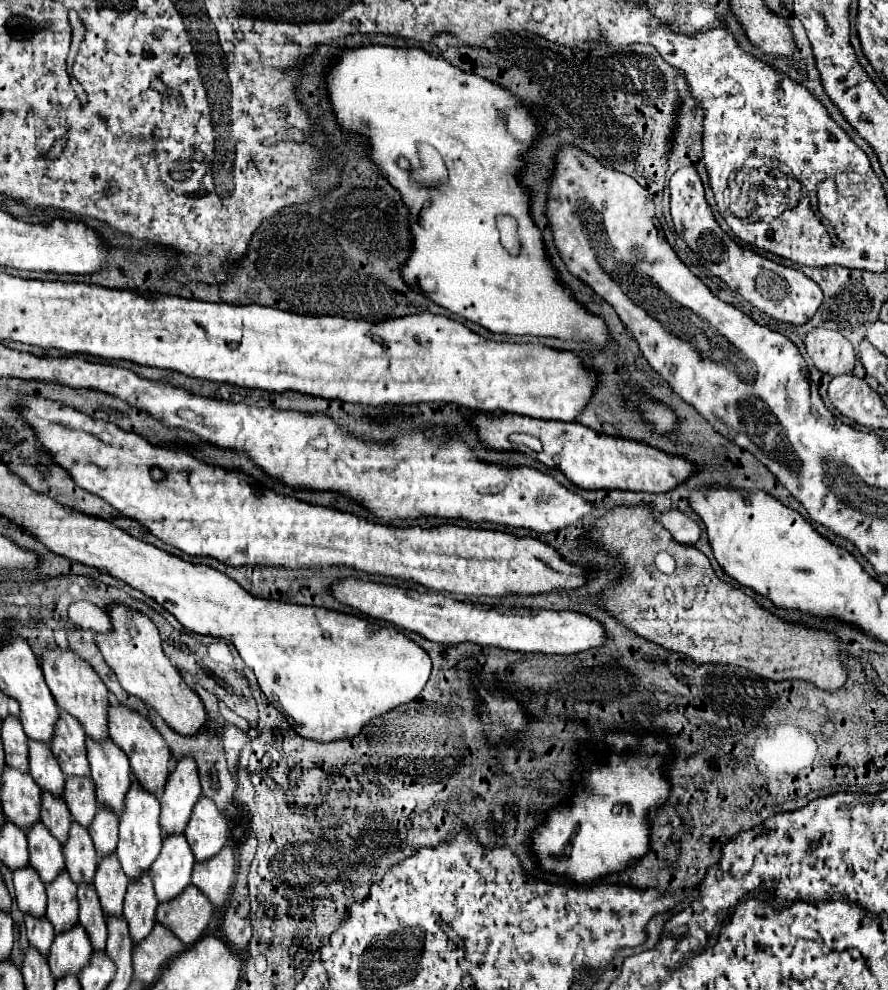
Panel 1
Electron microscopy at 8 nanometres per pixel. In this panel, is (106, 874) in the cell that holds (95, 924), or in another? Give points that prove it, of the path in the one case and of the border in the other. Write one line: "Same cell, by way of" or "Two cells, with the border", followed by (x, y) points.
Two cells, with the border (92, 884), (96, 889), (97, 895), (100, 899), (101, 907), (103, 908), (103, 911), (106, 913), (106, 916)

